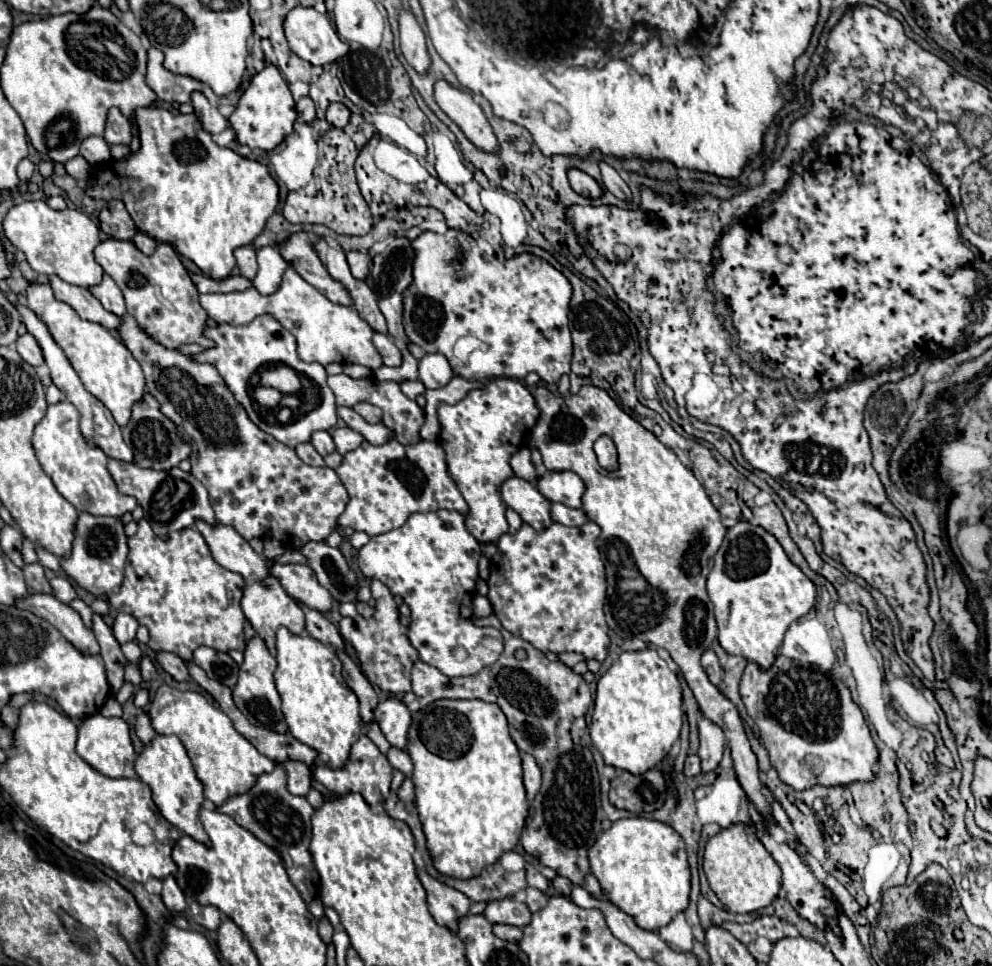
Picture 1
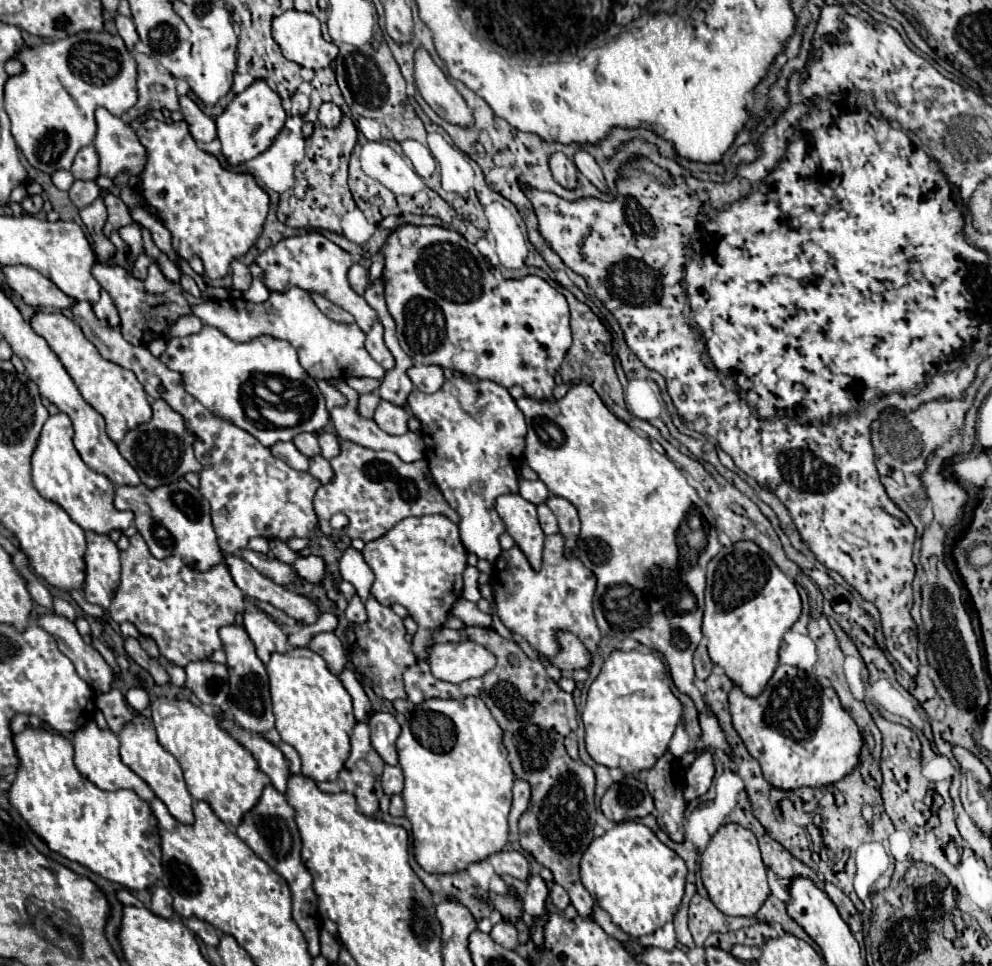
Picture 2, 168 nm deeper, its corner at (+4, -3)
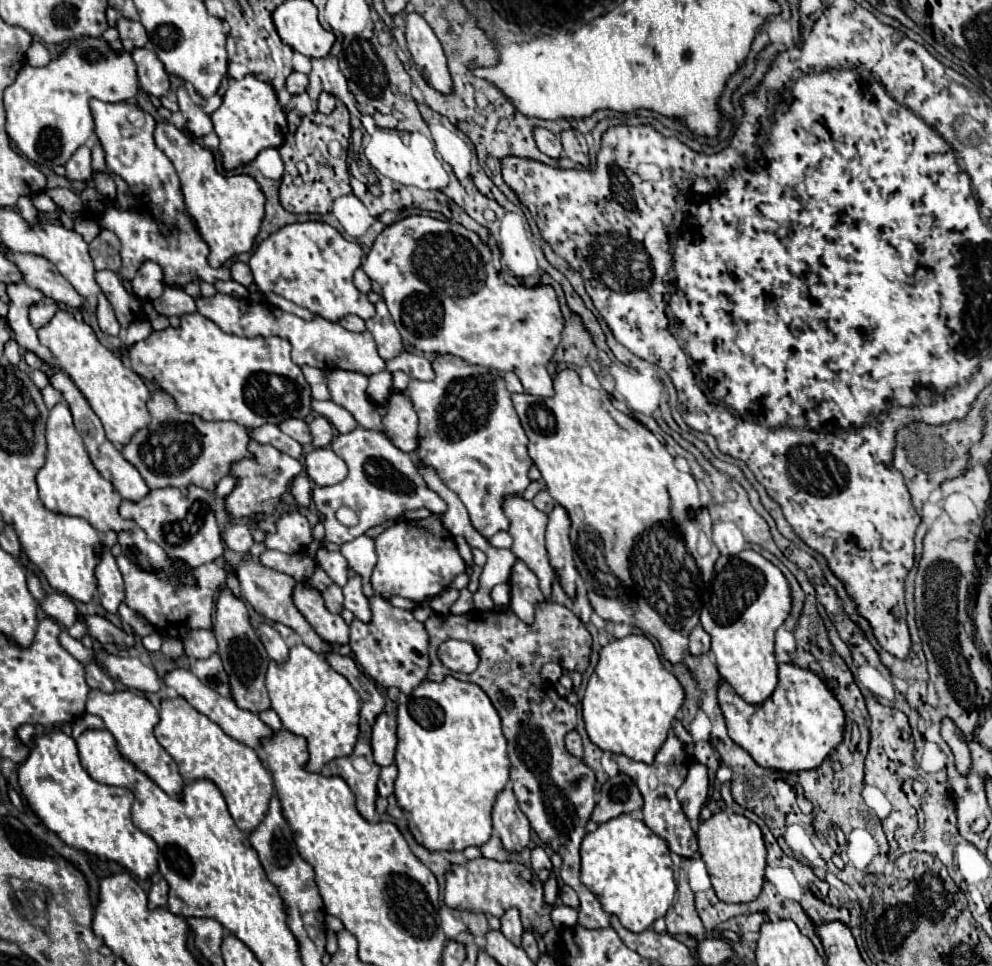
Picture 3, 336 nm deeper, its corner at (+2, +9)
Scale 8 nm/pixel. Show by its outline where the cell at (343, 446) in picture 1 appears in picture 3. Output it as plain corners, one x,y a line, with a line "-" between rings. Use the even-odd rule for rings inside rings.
316,415
314,421
308,427
310,427
310,435
312,435
312,445
314,447
328,447
332,443
334,427
330,425
330,421
326,417

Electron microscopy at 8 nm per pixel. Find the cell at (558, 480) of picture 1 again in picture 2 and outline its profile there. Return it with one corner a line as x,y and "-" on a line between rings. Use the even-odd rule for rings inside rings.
550,495
546,499
546,505
554,511
554,515
558,517
560,523
560,533
566,537
566,551
574,551
576,547
576,537
580,533
580,521
578,521
578,513
576,507
572,507
572,503
568,503
568,499
560,499
556,495

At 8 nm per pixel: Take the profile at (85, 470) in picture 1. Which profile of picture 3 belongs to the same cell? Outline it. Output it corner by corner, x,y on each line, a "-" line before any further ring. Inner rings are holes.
58,403
56,407
50,409
50,417
46,421
46,441
48,441
46,465
40,469
40,473
36,477
38,489
40,489
40,501
44,503
44,507
54,513
60,513
60,515
82,517
96,531
102,531
102,533
106,533
106,531
130,533
134,529
134,523
122,519
118,513
122,497
112,487
112,483
106,481
94,469
94,465
84,449
82,437
74,429
72,413
66,403

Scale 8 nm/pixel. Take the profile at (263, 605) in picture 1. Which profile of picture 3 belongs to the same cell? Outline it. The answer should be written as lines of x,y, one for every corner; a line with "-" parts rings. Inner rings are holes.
262,623
258,627
258,637
260,637
260,641
262,641
262,645
264,645
270,659
274,659
278,663
288,659
288,645
284,643
280,633
270,623

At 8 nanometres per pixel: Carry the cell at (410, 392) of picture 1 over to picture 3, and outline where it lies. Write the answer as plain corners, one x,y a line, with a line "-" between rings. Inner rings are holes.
436,355
436,359
432,361
432,369
436,373
434,381
426,383
410,379
410,387
406,387
404,391
404,395
412,401
414,411
418,413
418,461
420,465
434,467
434,471
438,471
438,477
444,481
444,485
454,491
468,509
474,529
490,539
494,533
508,531
510,527
510,521
502,511
504,497
522,495
524,489
530,485
528,469
534,465
534,461
530,459
526,449
526,433
514,411
510,391
506,389
506,383
498,371
464,363
464,359
458,359
454,355

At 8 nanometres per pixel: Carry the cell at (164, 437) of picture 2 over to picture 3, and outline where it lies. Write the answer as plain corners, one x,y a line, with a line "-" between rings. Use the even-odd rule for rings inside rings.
160,389
154,391
152,399
148,401
148,411
152,415
150,425
132,437
132,441
122,449
122,455
138,469
150,489
178,487
180,491
186,491
186,487
192,483
212,493
218,481
230,475
230,467
234,463
254,459
254,455
248,451
248,429
240,427
238,423
206,423
196,415
186,415
178,411
174,399

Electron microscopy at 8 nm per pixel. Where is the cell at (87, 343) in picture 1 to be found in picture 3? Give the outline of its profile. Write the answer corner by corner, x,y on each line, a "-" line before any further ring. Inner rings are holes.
60,309
52,317
52,321
38,331
38,337
40,343
52,351
58,367
74,381
74,385
86,397
90,409
102,421
106,437
112,443
126,445
138,429
150,423
150,413
146,409
150,391
144,379
138,373
134,373
130,367
126,367
122,359
116,357
110,349
106,349
98,341
96,333
88,323
78,321
72,313

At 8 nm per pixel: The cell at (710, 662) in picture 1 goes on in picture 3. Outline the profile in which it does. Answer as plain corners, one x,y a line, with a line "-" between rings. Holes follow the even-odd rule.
698,625
694,627
694,631
690,631
690,639
688,639
688,651
692,655
704,655
710,651
710,635

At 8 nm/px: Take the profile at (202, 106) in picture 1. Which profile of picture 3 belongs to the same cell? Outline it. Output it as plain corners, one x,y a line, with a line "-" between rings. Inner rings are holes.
178,87
176,95
178,95
180,113
182,113
184,119
186,119
186,129
188,129
194,137
204,137
204,135
208,135
208,133
214,129
210,117
202,111
202,107
198,107
198,105
188,97
188,93
186,93
184,87

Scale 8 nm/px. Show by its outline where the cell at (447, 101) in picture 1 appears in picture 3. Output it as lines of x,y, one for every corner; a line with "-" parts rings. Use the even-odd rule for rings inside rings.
420,13
406,15
406,45
422,77
440,93
452,91
452,79
438,37

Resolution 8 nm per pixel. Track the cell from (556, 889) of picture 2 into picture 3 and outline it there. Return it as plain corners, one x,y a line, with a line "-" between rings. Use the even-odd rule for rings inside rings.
564,885
560,889
560,901
566,905
566,907
574,907
578,911
578,895
574,893
574,889
570,889
568,885

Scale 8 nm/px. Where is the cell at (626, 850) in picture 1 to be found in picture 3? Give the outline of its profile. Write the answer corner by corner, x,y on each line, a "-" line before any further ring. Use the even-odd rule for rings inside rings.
618,815
600,823
596,831
584,837
580,857
580,881
596,895
602,909
616,915
628,931
646,931
670,909
676,895
670,849
664,839
646,827
644,821
632,819
630,815

